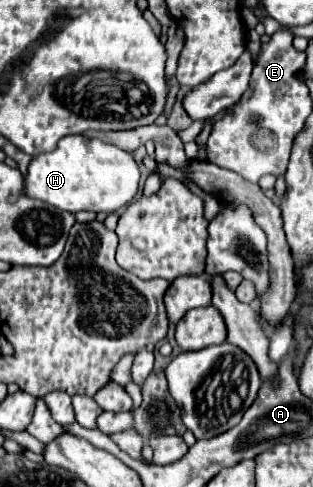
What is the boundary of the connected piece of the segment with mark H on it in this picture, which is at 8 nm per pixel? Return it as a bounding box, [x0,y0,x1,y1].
[24,136,138,212]

